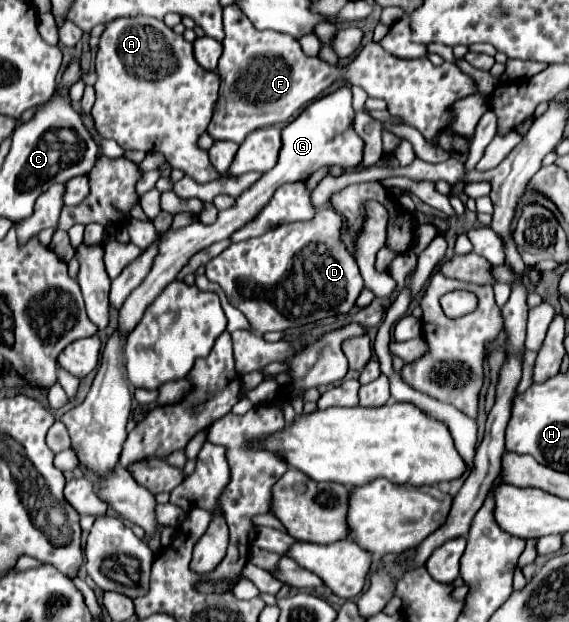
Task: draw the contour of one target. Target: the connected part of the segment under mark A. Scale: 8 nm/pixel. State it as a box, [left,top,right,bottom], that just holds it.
[92,16,220,184]

